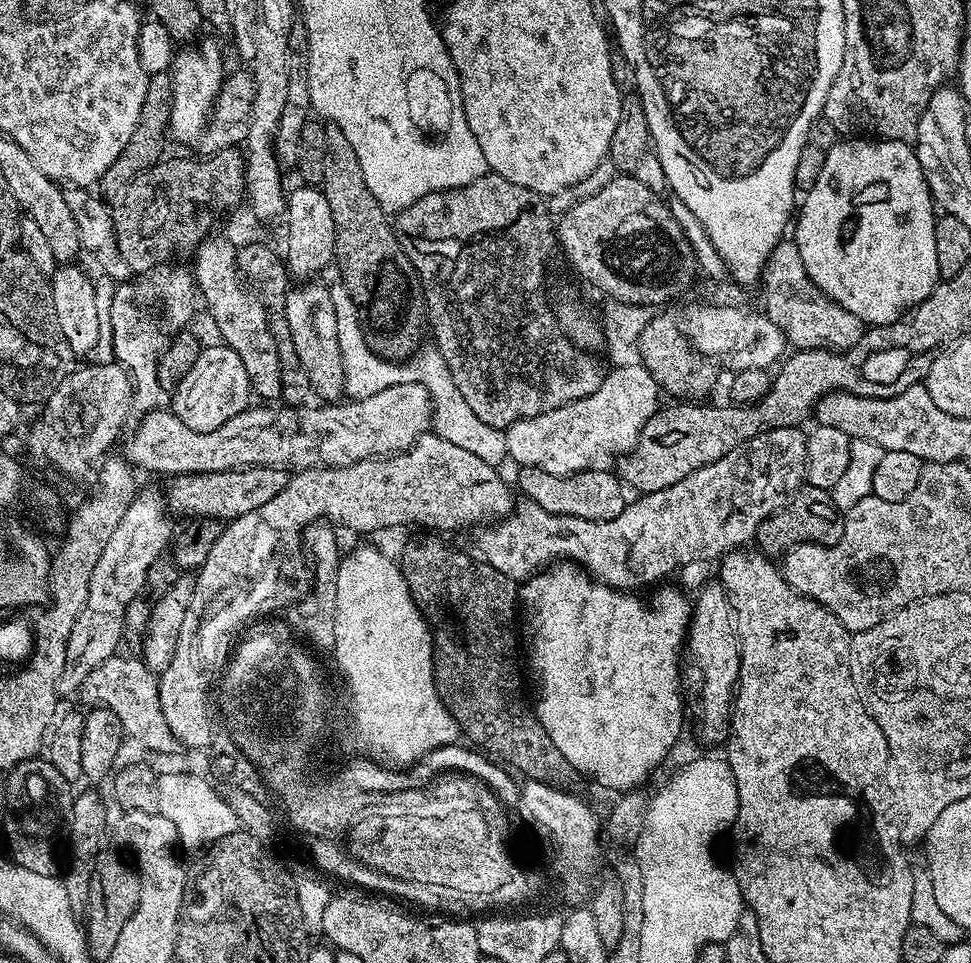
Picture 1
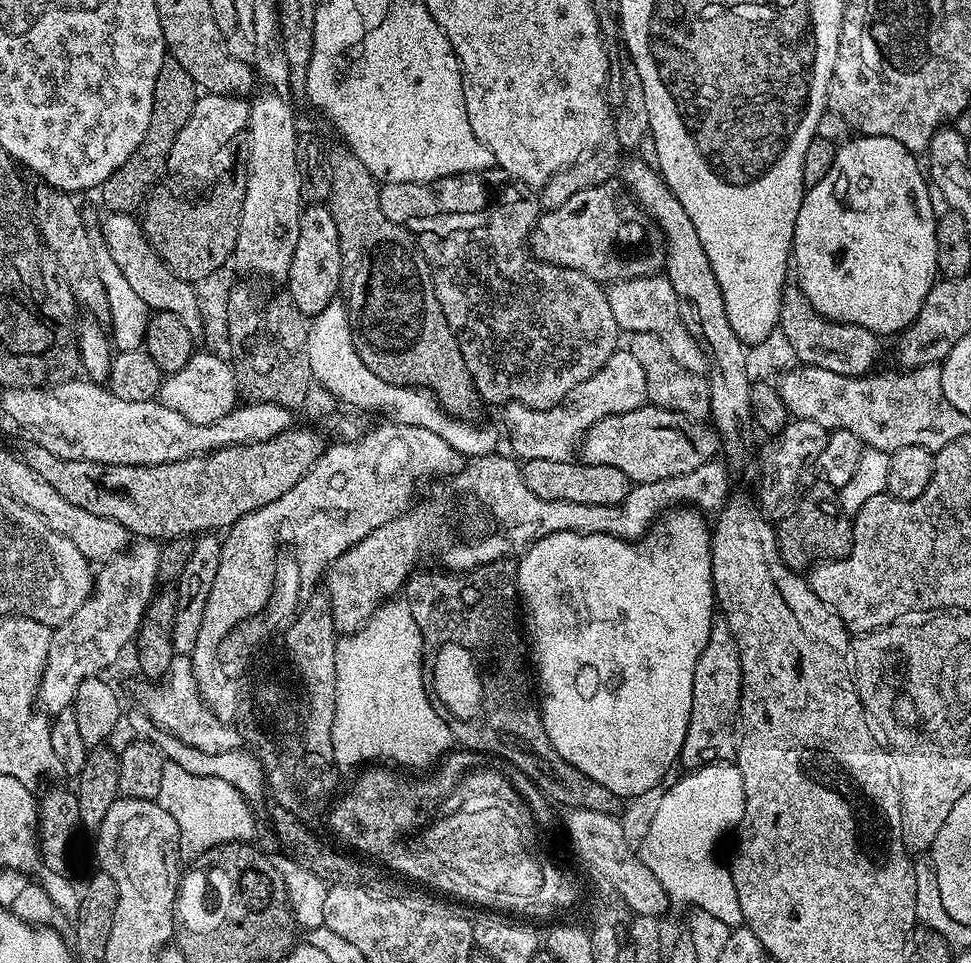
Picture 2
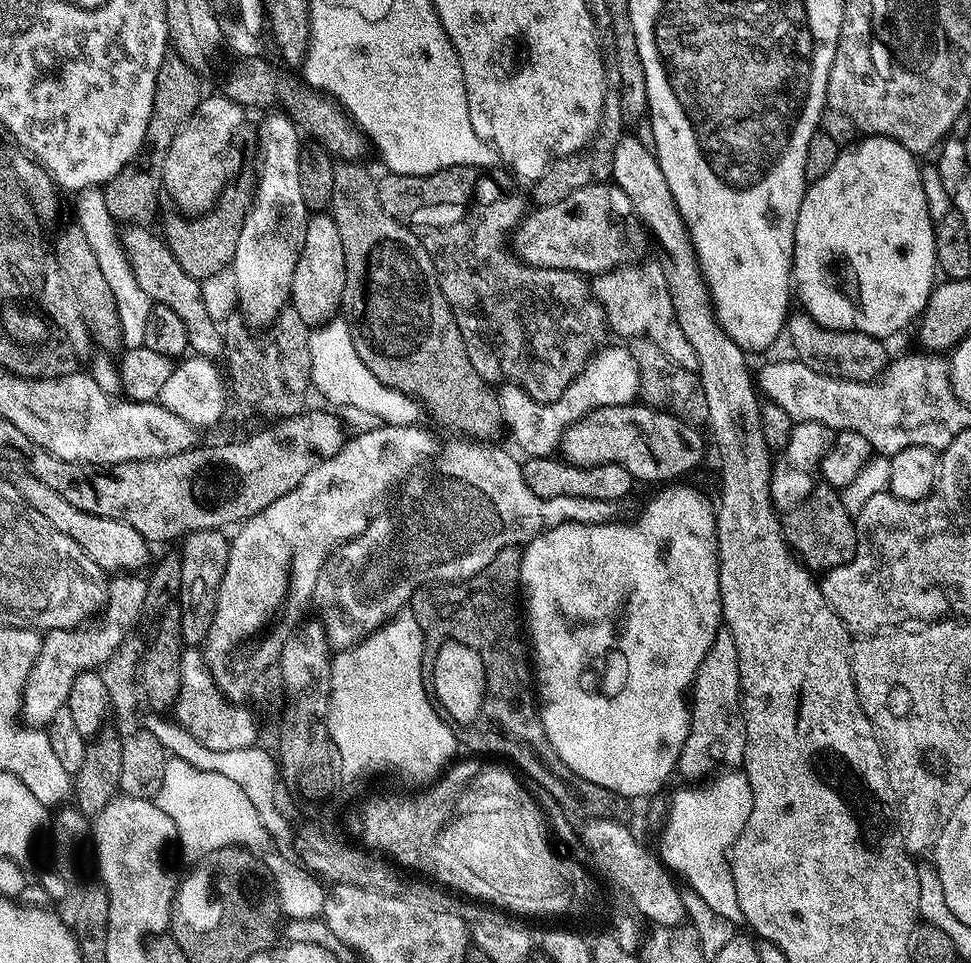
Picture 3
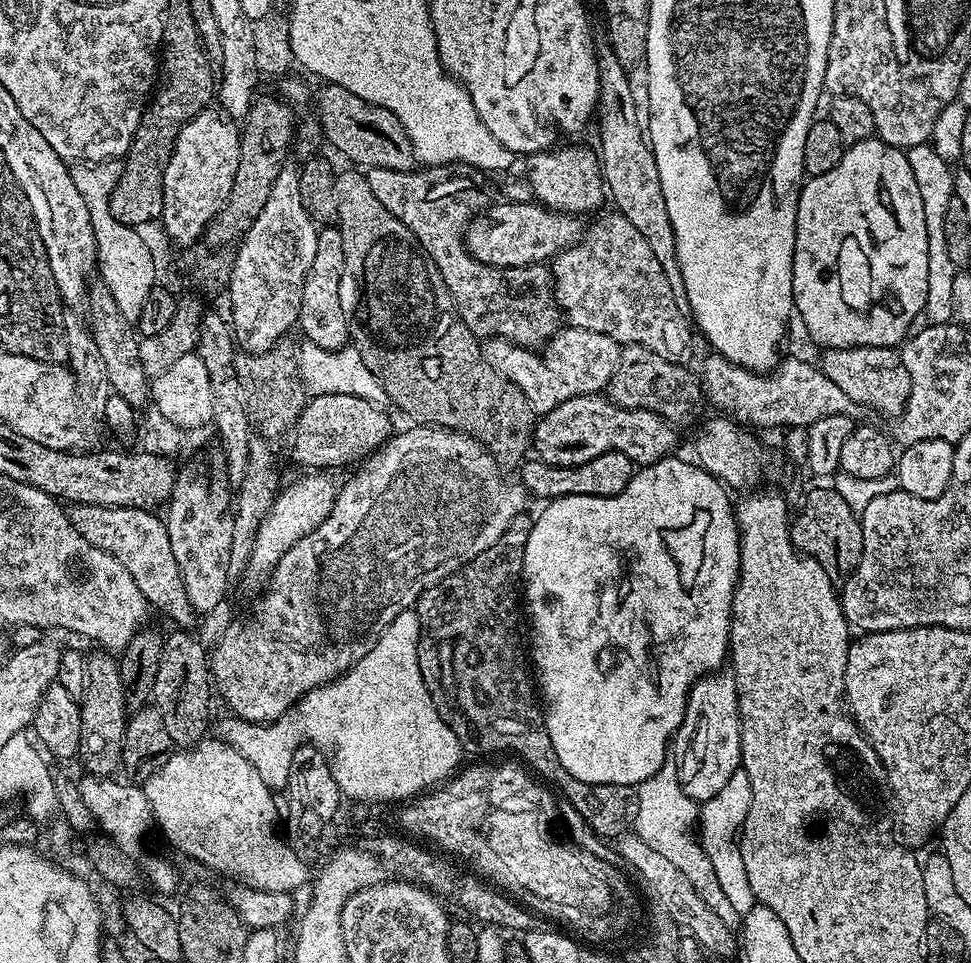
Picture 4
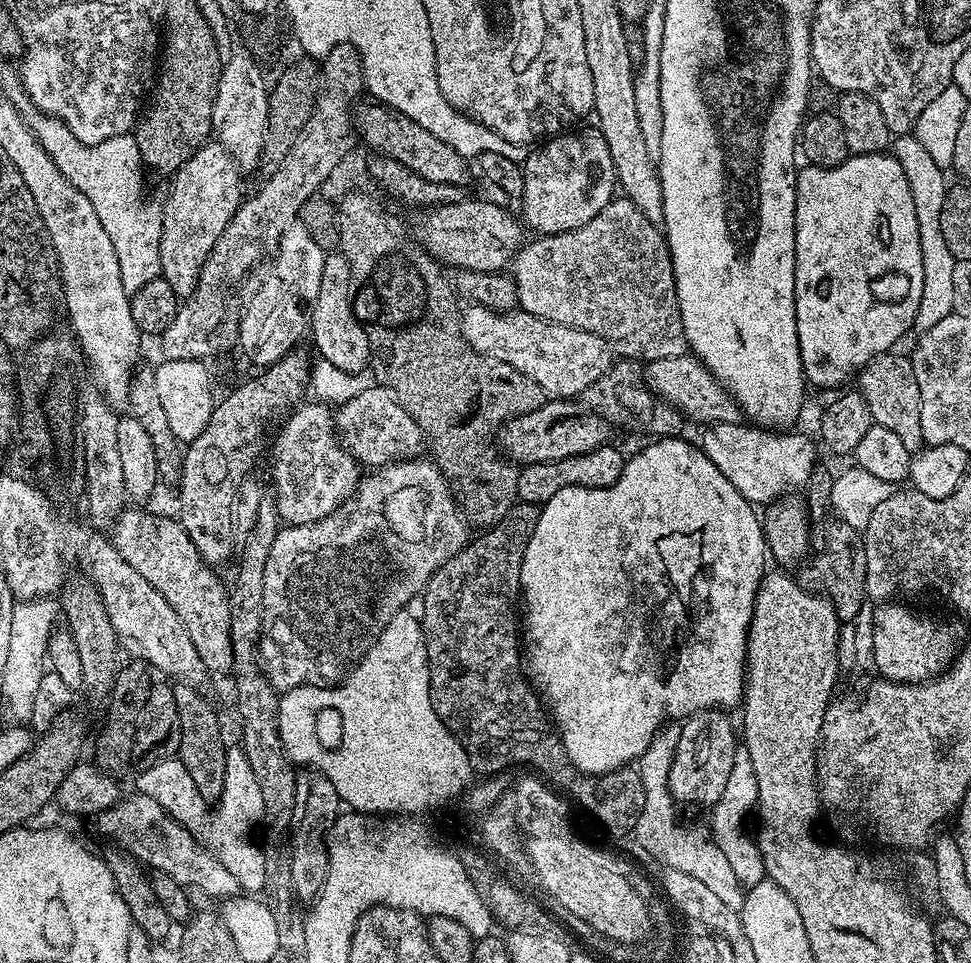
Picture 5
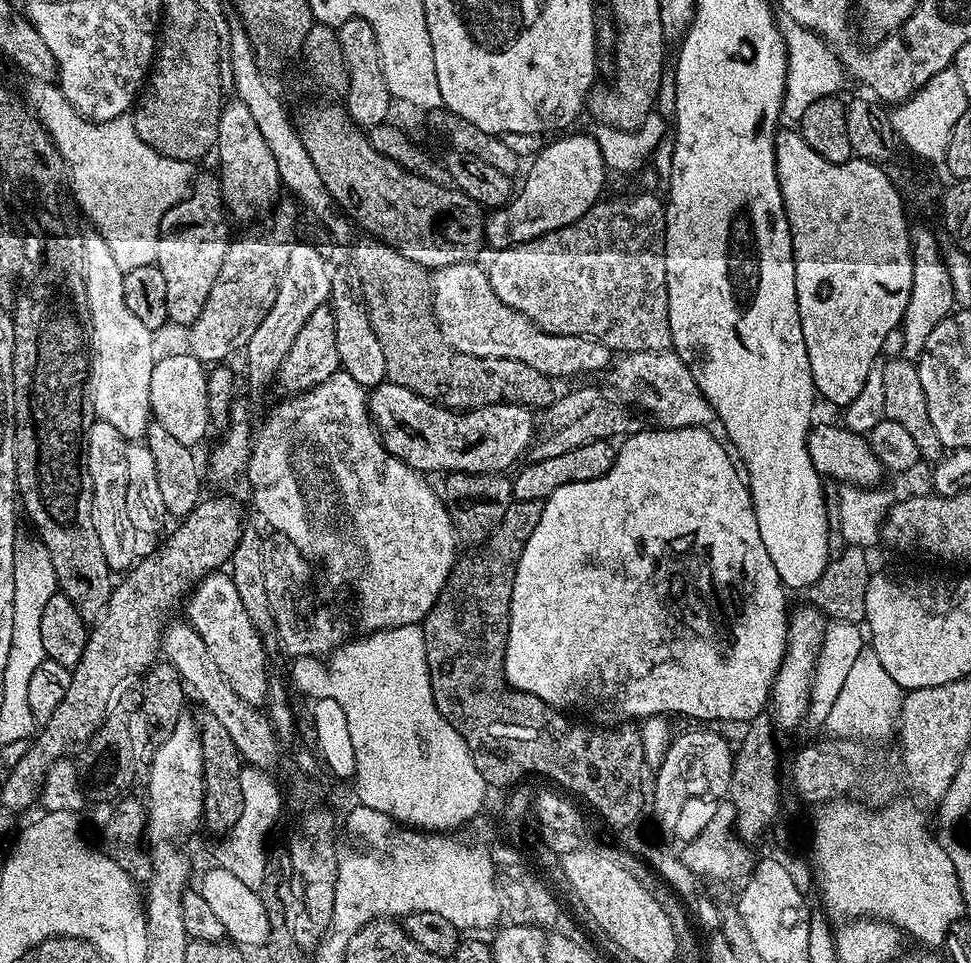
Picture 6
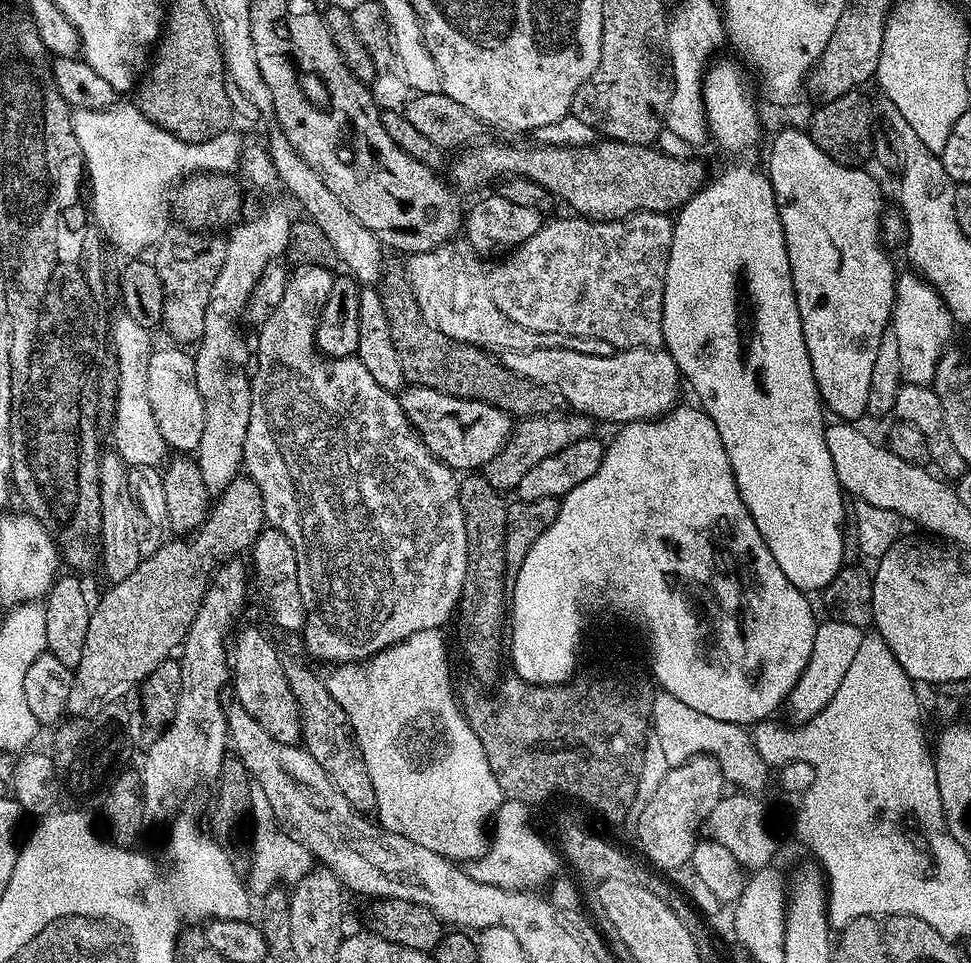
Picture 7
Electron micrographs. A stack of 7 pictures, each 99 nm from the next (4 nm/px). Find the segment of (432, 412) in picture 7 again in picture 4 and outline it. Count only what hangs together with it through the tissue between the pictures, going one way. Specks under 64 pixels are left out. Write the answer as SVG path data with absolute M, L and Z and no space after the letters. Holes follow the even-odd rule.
M350 394L312 396L297 418L290 436L293 462L309 464L312 470L332 470L328 468L340 468L363 456L371 457L394 432L384 410L379 404L354 398ZM593 394L590 396L575 396L554 410L543 413L534 424L534 452L539 459L550 466L582 466L582 462L590 462L590 458L598 458L598 454L621 452L632 460L633 465L656 464L662 458L673 455L676 449L677 429L665 422L658 414L650 410L630 410L618 406L609 400L607 395Z

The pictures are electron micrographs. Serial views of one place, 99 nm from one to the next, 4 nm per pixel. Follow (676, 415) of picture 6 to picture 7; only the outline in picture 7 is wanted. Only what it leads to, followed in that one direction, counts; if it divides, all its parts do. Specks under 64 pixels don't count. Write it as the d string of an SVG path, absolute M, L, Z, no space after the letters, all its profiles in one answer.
M663 347L625 348L608 356L578 354L578 350L535 348L503 353L506 370L542 386L559 396L571 411L591 416L593 421L609 420L615 426L636 420L658 420L677 407L682 377L674 358Z

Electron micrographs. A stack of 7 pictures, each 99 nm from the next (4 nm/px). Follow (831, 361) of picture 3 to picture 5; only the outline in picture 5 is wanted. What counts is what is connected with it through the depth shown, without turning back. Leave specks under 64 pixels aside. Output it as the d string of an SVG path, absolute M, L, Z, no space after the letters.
M889 350L875 356L858 373L858 391L871 412L872 421L886 430L891 430L913 454L925 445L921 428L921 395L918 378L914 378L914 366L907 355L899 356L899 351Z

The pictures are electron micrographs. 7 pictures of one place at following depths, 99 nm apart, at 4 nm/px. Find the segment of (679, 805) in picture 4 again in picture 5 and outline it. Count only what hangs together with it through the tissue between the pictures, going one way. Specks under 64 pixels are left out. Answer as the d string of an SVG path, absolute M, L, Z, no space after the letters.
M669 722L655 732L655 736L640 756L636 769L642 778L643 806L633 828L632 839L634 838L637 846L646 855L660 862L660 865L677 868L690 874L690 878L698 878L698 882L714 890L714 894L718 894L718 898L722 898L722 902L726 902L730 910L739 912L744 904L745 889L735 877L726 855L722 854L722 850L712 838L702 837L698 827L678 822L674 804L676 800L668 789L668 776L680 737L680 724Z

